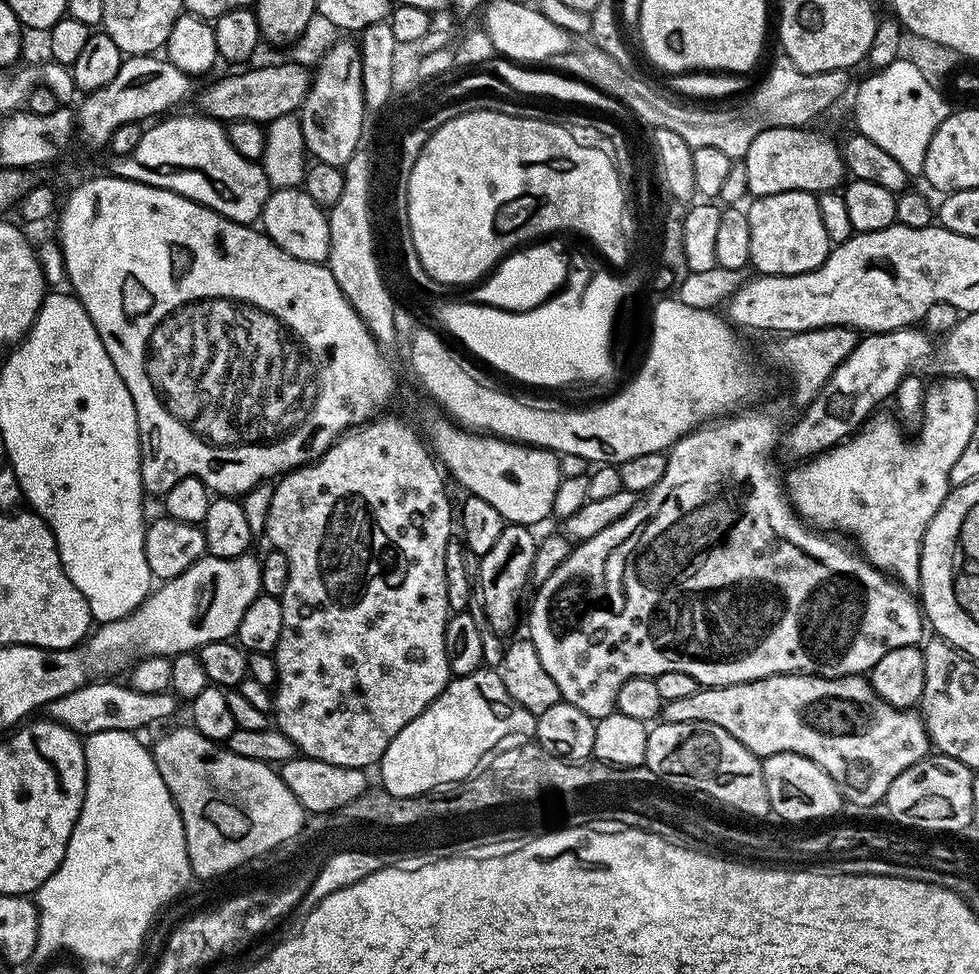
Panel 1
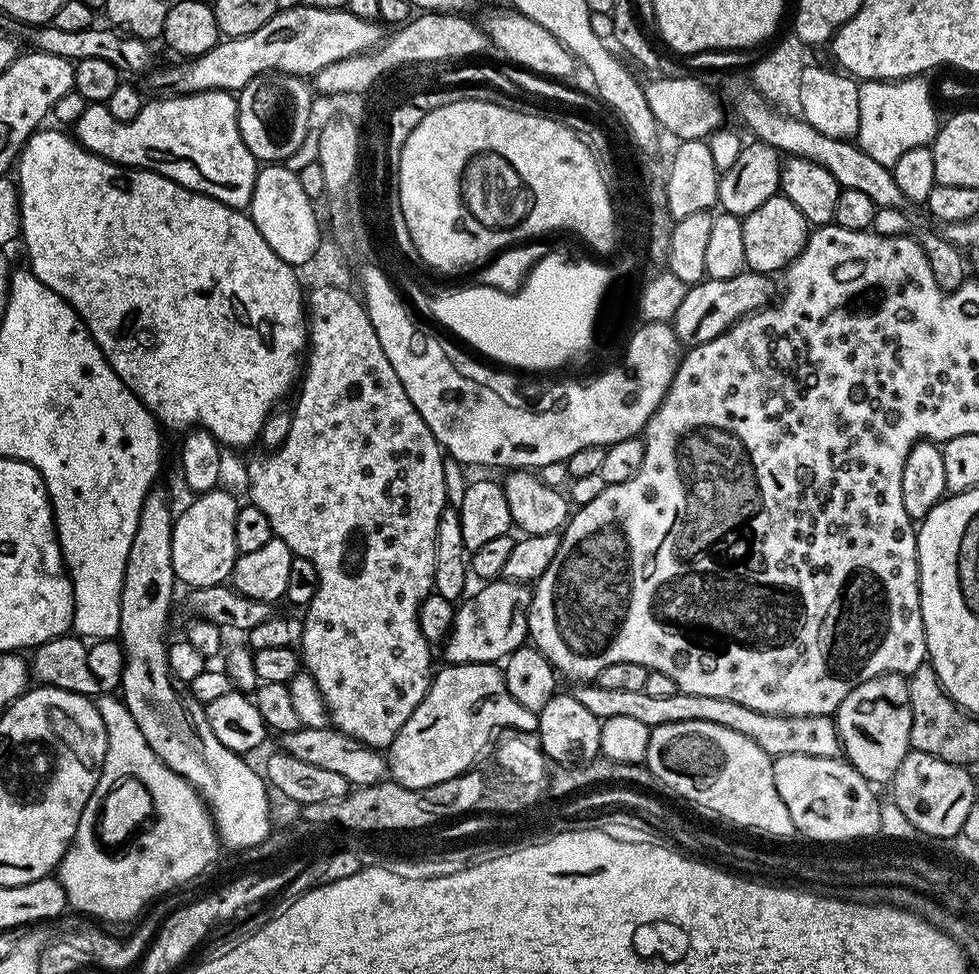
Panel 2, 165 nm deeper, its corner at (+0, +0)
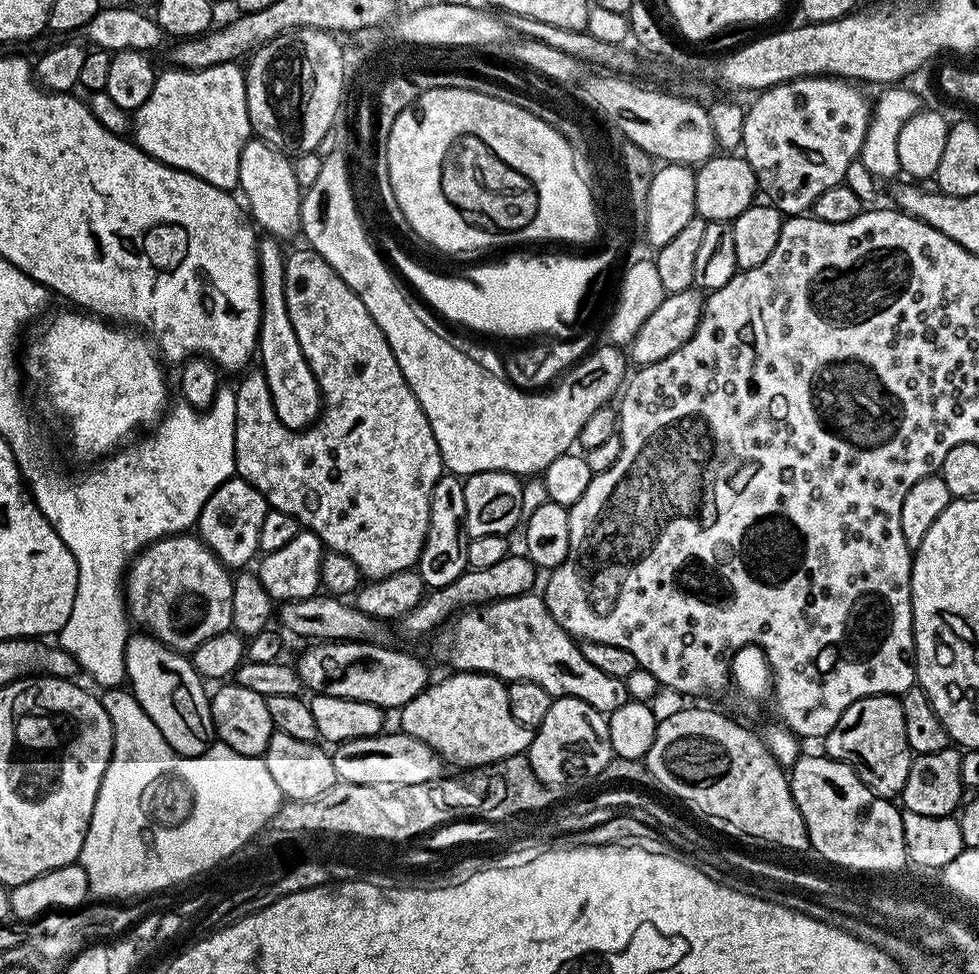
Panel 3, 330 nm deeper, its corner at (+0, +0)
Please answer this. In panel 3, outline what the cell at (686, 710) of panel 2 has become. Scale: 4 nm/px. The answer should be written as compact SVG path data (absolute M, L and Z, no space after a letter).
M527 594L516 597L506 597L504 600L497 600L491 603L478 604L475 607L466 607L463 610L457 611L454 616L446 624L443 625L435 633L436 638L436 656L444 664L449 664L449 669L457 672L485 672L487 676L497 676L499 680L511 682L513 680L529 680L530 682L538 682L538 686L542 686L542 690L546 690L554 698L569 696L570 698L578 698L582 702L586 702L590 706L594 706L594 710L602 713L613 712L618 710L618 706L628 703L628 691L624 685L624 681L614 678L610 674L602 674L602 670L598 670L598 666L592 665L591 662L586 662L586 658L582 654L580 644L573 637L568 635L566 630L562 630L562 626L558 626L558 622L554 622L554 618L550 614L550 610L544 605L543 595Z

